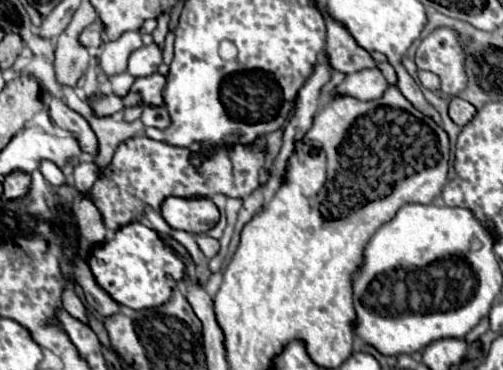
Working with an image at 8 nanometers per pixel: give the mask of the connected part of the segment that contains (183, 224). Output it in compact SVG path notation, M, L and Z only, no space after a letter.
M166 197L160 205L164 221L172 229L202 235L218 223L218 209L210 199L204 197Z

